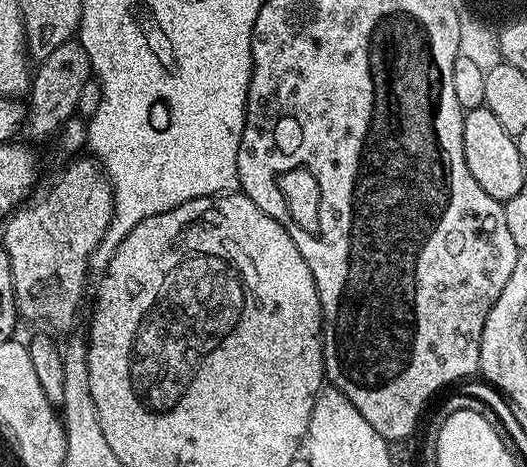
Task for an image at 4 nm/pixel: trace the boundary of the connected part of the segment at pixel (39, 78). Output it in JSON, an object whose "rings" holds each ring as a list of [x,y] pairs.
{"rings":[[[77,40],[60,44],[56,52],[41,59],[32,74],[24,123],[25,133],[30,133],[34,138],[46,138],[49,134],[57,135],[66,121],[76,114],[80,88],[84,88],[84,84],[91,81],[91,78],[90,57],[88,52],[84,52],[82,43]]]}

